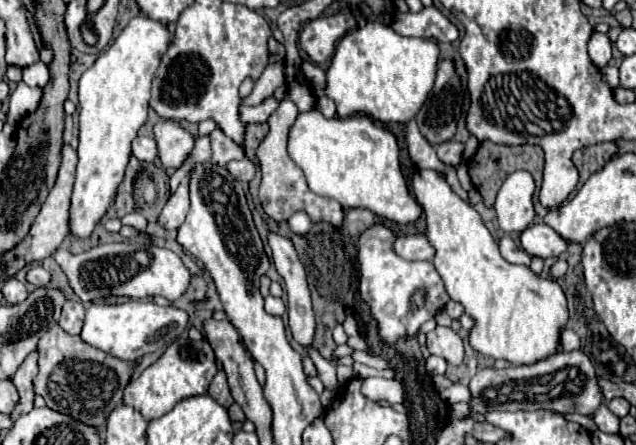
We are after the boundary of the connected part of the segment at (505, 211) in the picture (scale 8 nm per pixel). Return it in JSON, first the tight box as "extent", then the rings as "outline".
{"extent":[495,171,535,233],"outline":[[[515,171],[515,173],[511,173],[505,179],[503,187],[499,189],[497,201],[495,201],[495,211],[497,211],[499,227],[505,233],[521,233],[521,231],[525,231],[531,225],[531,221],[535,217],[535,209],[533,209],[533,203],[531,203],[533,193],[535,193],[535,181],[533,181],[529,171]]]}

